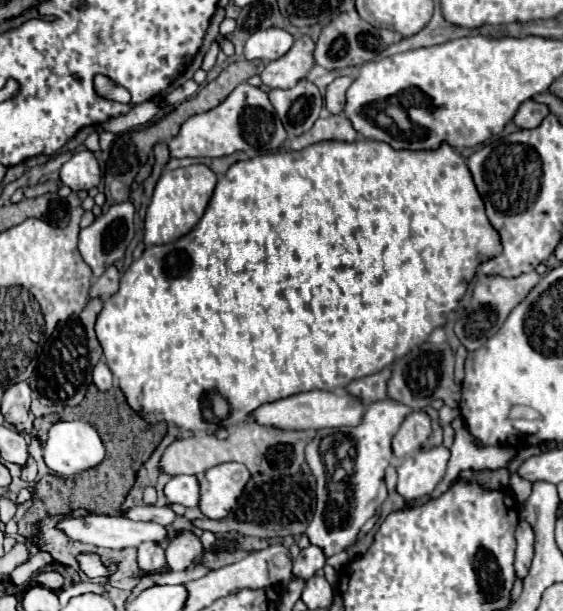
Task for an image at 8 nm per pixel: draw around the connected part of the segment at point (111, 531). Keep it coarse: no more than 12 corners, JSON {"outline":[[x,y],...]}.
{"outline":[[68,517],[58,527],[108,549],[168,541],[166,527],[126,517]]}

